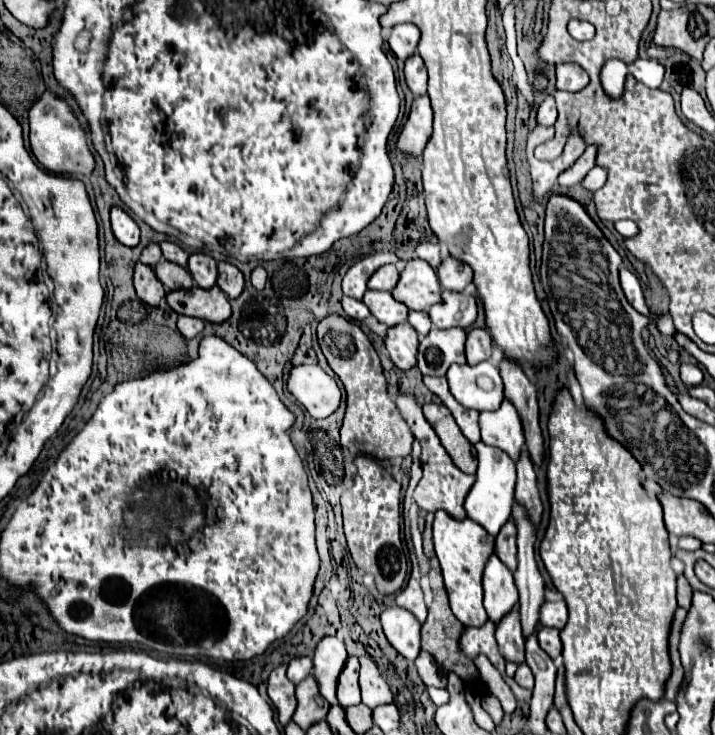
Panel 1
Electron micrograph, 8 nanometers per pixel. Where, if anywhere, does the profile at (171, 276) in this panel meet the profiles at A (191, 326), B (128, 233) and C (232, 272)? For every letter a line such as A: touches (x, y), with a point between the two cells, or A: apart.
A: apart
B: apart
C: apart

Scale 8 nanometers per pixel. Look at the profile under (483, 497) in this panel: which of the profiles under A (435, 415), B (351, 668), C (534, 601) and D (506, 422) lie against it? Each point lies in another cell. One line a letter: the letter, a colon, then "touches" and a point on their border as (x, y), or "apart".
A: touches (476, 458)
B: apart
C: touches (510, 509)
D: touches (498, 447)

